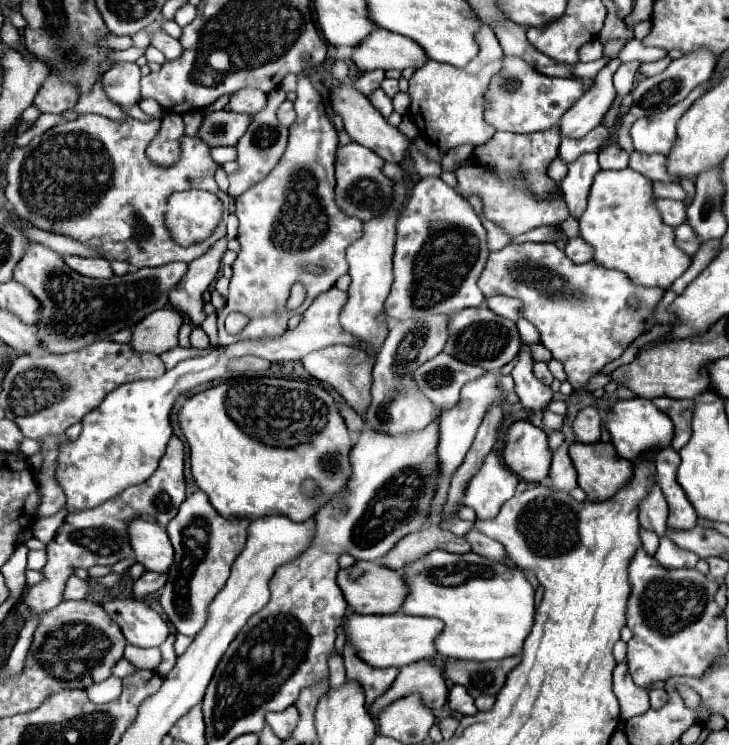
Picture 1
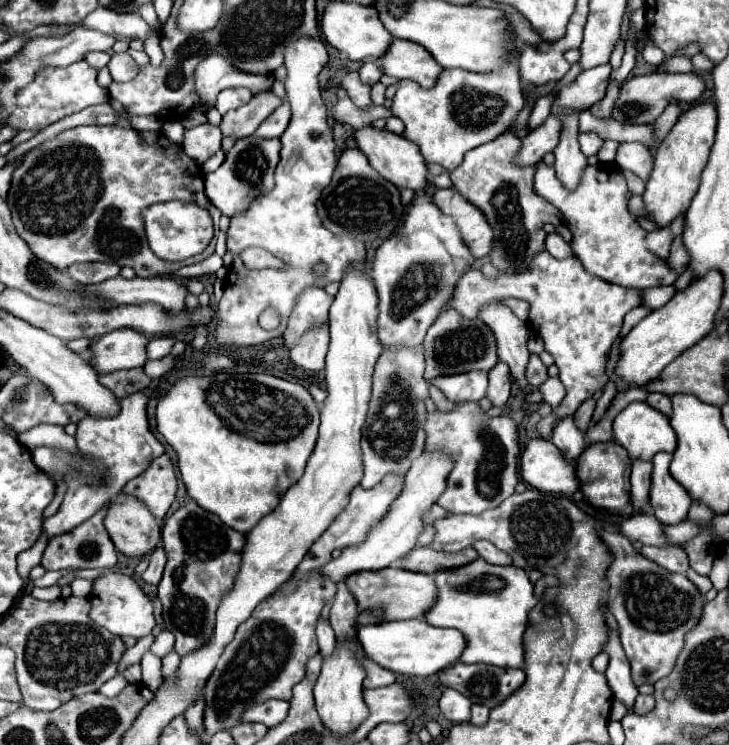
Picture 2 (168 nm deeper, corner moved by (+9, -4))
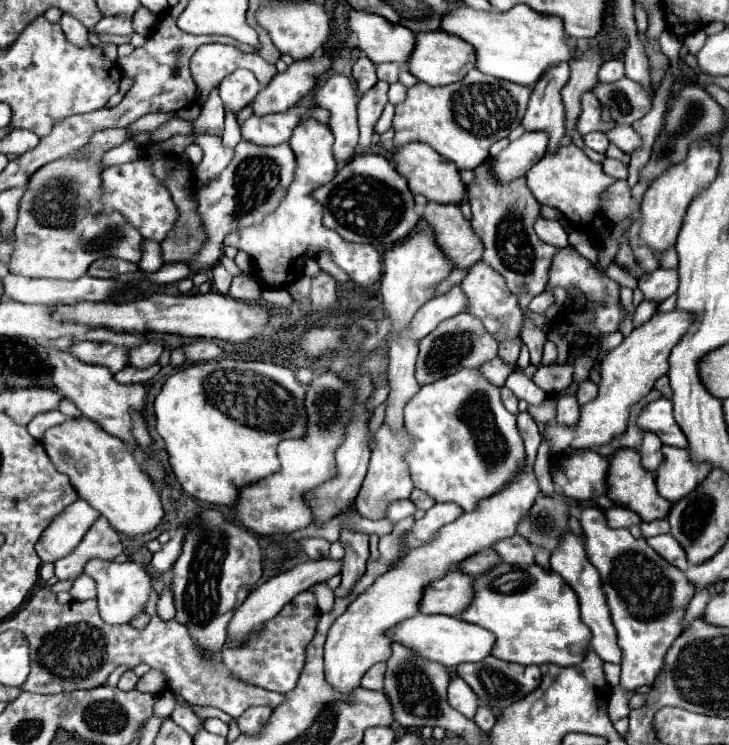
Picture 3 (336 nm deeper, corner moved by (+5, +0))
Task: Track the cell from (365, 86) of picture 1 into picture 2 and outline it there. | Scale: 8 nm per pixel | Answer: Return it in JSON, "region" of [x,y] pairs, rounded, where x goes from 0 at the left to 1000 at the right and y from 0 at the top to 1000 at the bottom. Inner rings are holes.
{"region":[[[505,82],[505,85],[499,85],[497,93],[494,93],[494,103],[497,103],[497,109],[502,109],[502,114],[513,114],[513,111],[521,109],[524,93],[521,93],[516,85]]]}

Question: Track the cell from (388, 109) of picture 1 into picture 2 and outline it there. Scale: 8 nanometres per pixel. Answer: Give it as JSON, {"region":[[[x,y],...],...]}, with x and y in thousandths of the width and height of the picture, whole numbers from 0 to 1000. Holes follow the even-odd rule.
{"region":[[[477,98],[472,106],[469,106],[469,117],[475,117],[475,125],[477,130],[486,136],[486,141],[491,144],[505,144],[510,136],[508,136],[508,114],[497,111],[491,98]]]}

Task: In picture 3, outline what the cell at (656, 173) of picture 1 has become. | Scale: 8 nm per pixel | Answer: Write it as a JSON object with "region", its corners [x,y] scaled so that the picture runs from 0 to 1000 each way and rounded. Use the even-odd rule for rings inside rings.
{"region":[[[848,168],[848,170],[837,173],[831,181],[834,181],[834,187],[837,187],[848,200],[853,200],[859,208],[867,208],[872,200],[881,197],[881,184],[875,184],[875,179],[872,179],[867,170],[853,170],[853,168]]]}

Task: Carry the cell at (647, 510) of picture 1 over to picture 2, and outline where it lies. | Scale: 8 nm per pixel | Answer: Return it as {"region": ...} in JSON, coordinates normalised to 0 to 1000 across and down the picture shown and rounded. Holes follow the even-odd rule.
{"region":[[[867,619],[867,675],[872,681],[889,683],[889,662],[892,662],[892,638],[894,619]]]}

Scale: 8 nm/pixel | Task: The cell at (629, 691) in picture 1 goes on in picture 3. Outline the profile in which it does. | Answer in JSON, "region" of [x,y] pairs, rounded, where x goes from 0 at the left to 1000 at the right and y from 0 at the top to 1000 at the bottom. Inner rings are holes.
{"region":[[[776,715],[771,723],[771,732],[757,742],[754,748],[754,761],[760,769],[765,769],[774,780],[779,780],[779,785],[790,793],[793,807],[796,807],[796,823],[798,823],[798,834],[801,839],[809,842],[812,847],[812,858],[809,858],[809,868],[826,882],[826,887],[834,890],[853,890],[853,877],[848,871],[848,852],[845,844],[837,834],[837,817],[831,809],[831,801],[826,796],[826,785],[823,785],[823,772],[818,766],[818,761],[807,753],[804,740],[801,740],[801,729],[796,721],[790,721],[787,715]]]}

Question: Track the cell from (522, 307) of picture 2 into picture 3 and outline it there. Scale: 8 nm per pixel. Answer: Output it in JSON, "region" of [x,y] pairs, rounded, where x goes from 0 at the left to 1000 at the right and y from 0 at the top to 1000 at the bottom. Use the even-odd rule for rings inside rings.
{"region":[[[741,393],[738,399],[733,399],[733,401],[727,404],[724,415],[727,415],[727,417],[733,417],[733,420],[746,420],[757,407],[760,407],[757,393]]]}

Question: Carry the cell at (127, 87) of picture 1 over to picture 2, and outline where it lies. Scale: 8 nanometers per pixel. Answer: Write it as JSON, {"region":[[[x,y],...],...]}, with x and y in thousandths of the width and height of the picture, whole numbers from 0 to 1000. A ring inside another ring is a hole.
{"region":[[[156,71],[148,85],[148,93],[156,109],[178,109],[189,98],[189,87],[176,71]]]}

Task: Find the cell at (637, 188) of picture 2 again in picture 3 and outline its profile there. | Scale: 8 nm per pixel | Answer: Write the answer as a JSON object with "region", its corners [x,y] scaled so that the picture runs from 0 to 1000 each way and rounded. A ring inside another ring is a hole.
{"region":[[[831,211],[826,221],[829,221],[829,230],[837,232],[840,238],[845,238],[845,240],[861,240],[861,221],[856,221],[853,216]]]}

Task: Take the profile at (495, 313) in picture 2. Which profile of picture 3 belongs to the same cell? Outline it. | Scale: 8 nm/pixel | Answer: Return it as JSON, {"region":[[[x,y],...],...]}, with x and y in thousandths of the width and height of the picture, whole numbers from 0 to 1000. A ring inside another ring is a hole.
{"region":[[[656,350],[653,356],[645,358],[639,374],[634,377],[634,391],[642,399],[642,420],[653,423],[667,444],[680,455],[680,458],[700,458],[705,452],[713,452],[716,447],[716,415],[711,412],[708,399],[700,393],[700,388],[694,388],[694,377],[689,377],[689,369],[683,369],[678,361],[672,361],[672,356],[667,356],[664,350]]]}

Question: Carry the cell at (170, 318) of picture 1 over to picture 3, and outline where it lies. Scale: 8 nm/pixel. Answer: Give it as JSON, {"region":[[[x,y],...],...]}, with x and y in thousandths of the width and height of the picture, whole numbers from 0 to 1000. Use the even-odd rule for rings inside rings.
{"region":[[[107,458],[96,468],[96,474],[102,474],[110,485],[143,490],[151,495],[151,501],[162,501],[176,490],[176,471],[178,466],[148,458]]]}

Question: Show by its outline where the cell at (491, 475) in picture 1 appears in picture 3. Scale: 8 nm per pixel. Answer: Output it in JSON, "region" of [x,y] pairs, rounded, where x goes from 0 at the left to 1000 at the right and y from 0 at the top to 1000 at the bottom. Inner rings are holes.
{"region":[[[631,495],[623,503],[576,519],[554,546],[554,568],[568,589],[568,600],[557,611],[565,646],[571,656],[584,659],[601,675],[623,672],[636,686],[645,686],[656,672],[661,672],[661,667],[672,667],[672,662],[683,662],[683,656],[700,651],[700,646],[705,646],[705,635],[711,635],[722,621],[719,592],[708,573],[708,557],[691,549],[686,522],[672,517],[653,495]]]}

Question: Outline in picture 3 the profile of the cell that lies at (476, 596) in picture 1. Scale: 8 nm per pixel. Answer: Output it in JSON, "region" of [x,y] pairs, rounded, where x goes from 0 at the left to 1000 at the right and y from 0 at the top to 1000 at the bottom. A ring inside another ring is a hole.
{"region":[[[683,756],[667,769],[650,772],[647,774],[647,788],[650,788],[650,801],[645,812],[628,826],[634,834],[653,836],[672,850],[680,852],[680,863],[675,871],[675,879],[700,887],[700,890],[716,890],[716,893],[746,893],[746,890],[760,890],[768,895],[782,895],[793,893],[804,874],[807,874],[807,860],[809,860],[809,844],[796,834],[796,817],[793,817],[793,801],[776,785],[776,780],[760,769],[760,766],[746,766],[741,758],[697,758],[697,756]]]}

